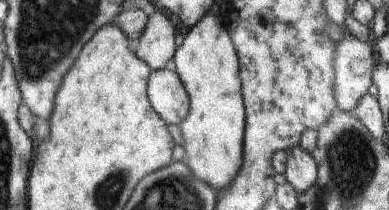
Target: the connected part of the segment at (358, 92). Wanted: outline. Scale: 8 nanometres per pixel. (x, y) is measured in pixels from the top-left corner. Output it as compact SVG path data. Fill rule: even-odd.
M343 39L337 44L337 89L336 101L339 109L353 113L359 101L368 94L373 84L373 49L367 42Z

